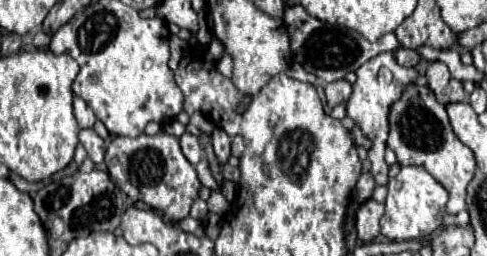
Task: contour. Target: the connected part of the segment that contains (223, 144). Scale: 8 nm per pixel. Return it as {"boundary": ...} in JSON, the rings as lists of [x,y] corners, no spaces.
{"boundary":[[[215,128],[213,136],[211,136],[211,144],[213,144],[213,150],[215,150],[215,156],[219,160],[219,164],[227,164],[229,156],[231,156],[231,138],[221,130],[221,128]]]}

